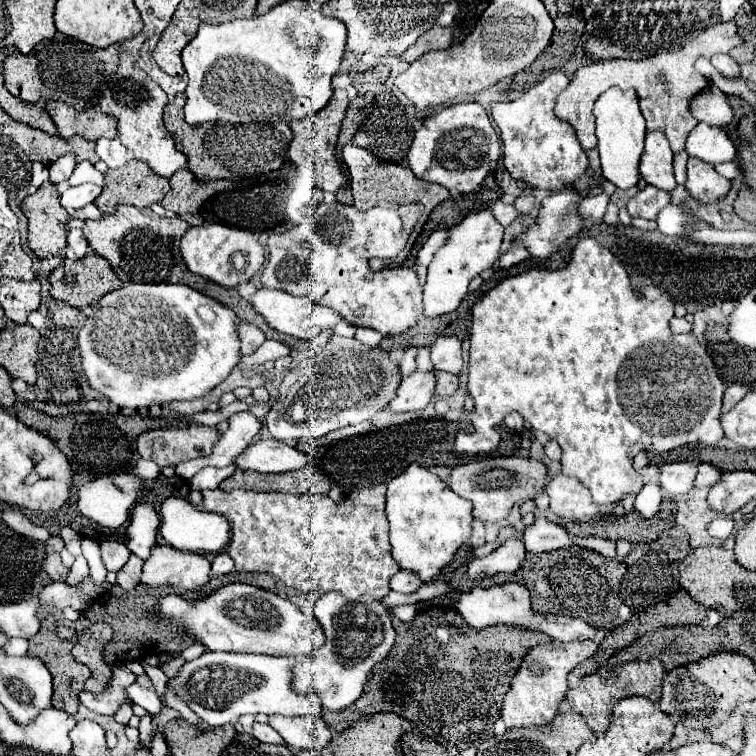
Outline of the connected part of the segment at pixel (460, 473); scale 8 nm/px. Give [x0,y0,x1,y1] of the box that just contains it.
[449,457,549,521]

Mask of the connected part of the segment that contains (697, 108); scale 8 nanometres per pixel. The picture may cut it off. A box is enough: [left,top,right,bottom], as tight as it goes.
[689,85,733,127]

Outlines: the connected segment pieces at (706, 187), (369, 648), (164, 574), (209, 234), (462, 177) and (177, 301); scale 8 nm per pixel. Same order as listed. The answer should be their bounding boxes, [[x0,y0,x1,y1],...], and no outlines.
[[685,159,741,203],[293,593,395,711],[141,545,211,589],[181,223,265,287],[407,103,499,193],[79,283,237,407]]

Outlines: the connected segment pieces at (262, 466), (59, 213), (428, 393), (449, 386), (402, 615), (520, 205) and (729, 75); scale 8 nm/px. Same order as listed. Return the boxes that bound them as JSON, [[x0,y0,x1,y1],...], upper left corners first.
[[235,439,311,473],[21,181,71,257],[389,371,435,413],[435,371,459,397],[393,605,417,622],[513,185,535,215],[711,55,741,79]]

